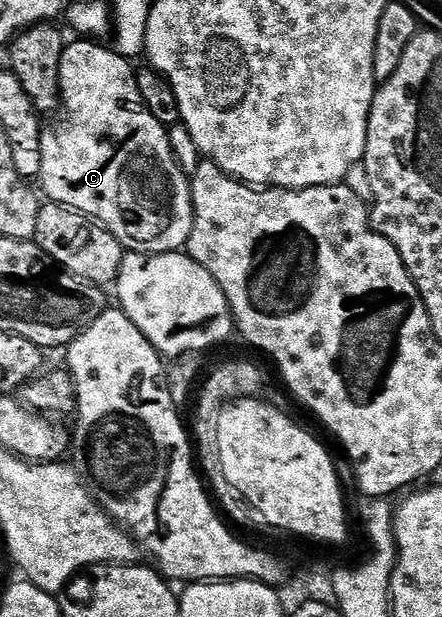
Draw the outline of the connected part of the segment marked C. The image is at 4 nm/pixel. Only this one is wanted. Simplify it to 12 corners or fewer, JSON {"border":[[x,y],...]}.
{"border":[[74,39],[41,192],[131,253],[192,235],[190,177],[136,69]]}

